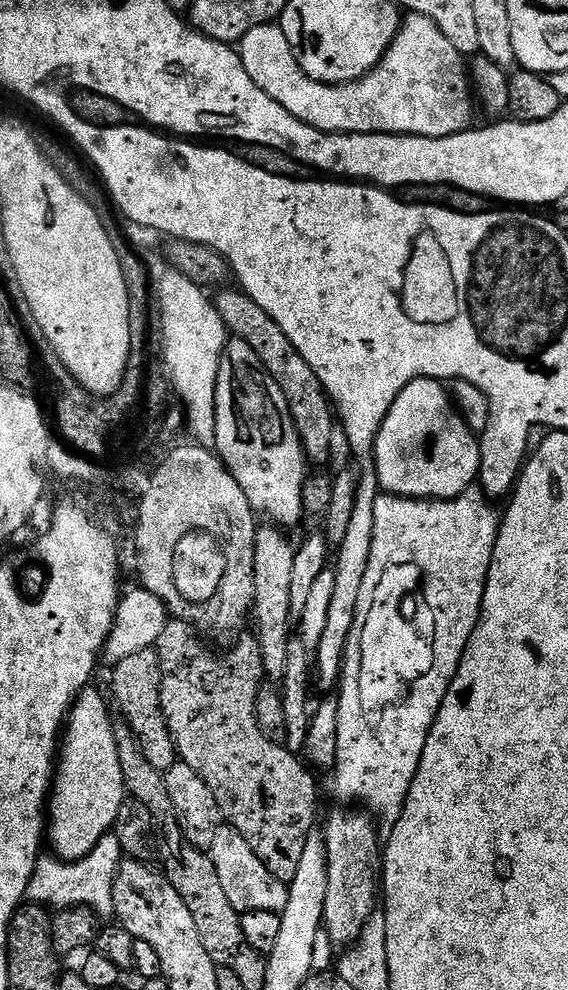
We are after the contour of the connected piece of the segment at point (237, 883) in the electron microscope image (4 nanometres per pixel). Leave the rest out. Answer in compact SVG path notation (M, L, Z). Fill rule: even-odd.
M221 826L218 834L214 837L214 846L210 849L210 855L214 862L214 870L218 870L218 878L222 881L222 891L226 893L226 898L230 898L230 906L238 913L245 912L274 912L281 913L288 901L288 885L282 883L250 850L250 842L242 838L235 828L231 826Z

